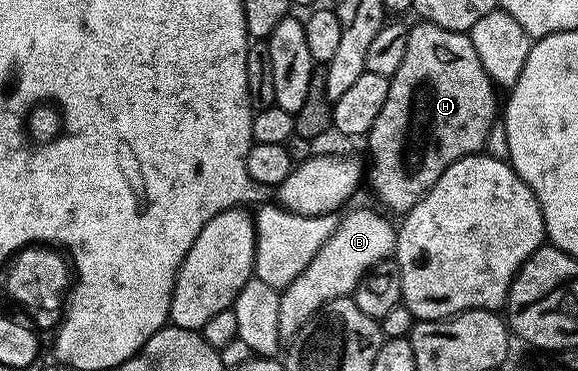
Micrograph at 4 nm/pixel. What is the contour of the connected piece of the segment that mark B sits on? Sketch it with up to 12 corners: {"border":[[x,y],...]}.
{"border":[[371,209],[342,214],[280,292],[280,338],[354,294],[394,254],[397,229]]}

